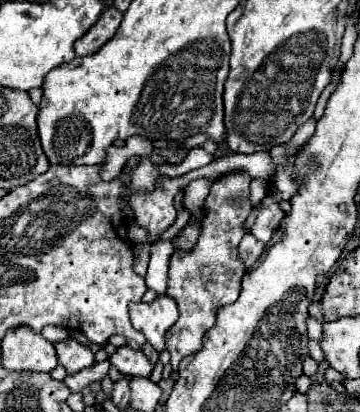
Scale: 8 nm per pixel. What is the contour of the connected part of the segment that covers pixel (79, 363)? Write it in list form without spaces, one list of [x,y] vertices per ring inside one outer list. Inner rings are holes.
[[[74,337],[58,341],[54,343],[54,347],[58,353],[58,363],[68,371],[68,375],[94,365],[94,353],[88,347],[84,347],[80,341],[76,341]]]

